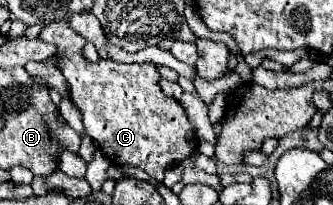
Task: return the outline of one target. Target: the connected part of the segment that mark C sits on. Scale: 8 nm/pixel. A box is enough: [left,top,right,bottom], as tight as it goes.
[39,20,197,182]

